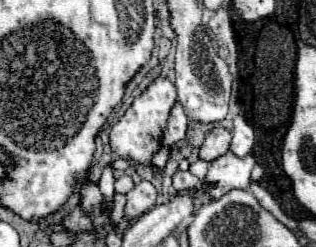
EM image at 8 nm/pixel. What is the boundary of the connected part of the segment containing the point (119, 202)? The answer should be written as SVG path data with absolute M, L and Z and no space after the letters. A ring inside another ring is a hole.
M115 195L113 209L111 209L111 225L117 225L123 219L123 215L125 215L125 203L127 203L125 195Z

